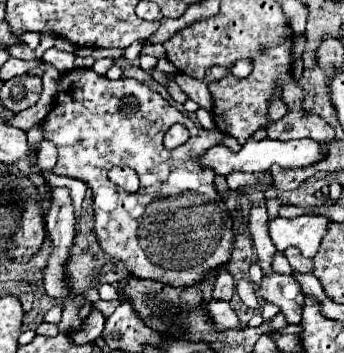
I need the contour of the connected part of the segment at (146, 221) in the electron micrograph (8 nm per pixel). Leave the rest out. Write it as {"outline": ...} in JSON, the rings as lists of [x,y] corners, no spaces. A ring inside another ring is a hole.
{"outline":[[[94,70],[66,72],[58,82],[58,96],[54,102],[56,106],[44,120],[44,138],[52,140],[58,148],[58,162],[52,172],[78,178],[92,188],[96,236],[110,258],[120,260],[138,278],[158,280],[170,286],[196,284],[206,272],[230,262],[236,236],[232,218],[222,216],[222,208],[226,206],[214,188],[214,172],[202,170],[192,150],[204,148],[206,144],[218,144],[224,136],[220,130],[198,128],[188,116],[172,108],[160,94],[152,92],[138,80],[108,80]],[[172,124],[184,124],[190,130],[190,138],[176,150],[166,150],[164,134]],[[114,166],[130,166],[136,170],[140,176],[138,192],[128,194],[108,180],[108,170]]]}

